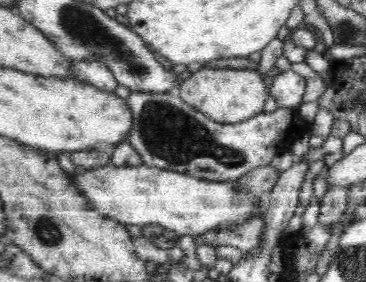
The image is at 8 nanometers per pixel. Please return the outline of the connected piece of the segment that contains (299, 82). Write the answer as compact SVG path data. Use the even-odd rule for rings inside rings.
M291 69L279 73L271 83L269 95L275 99L278 107L295 107L301 104L305 93L305 78L293 72Z

